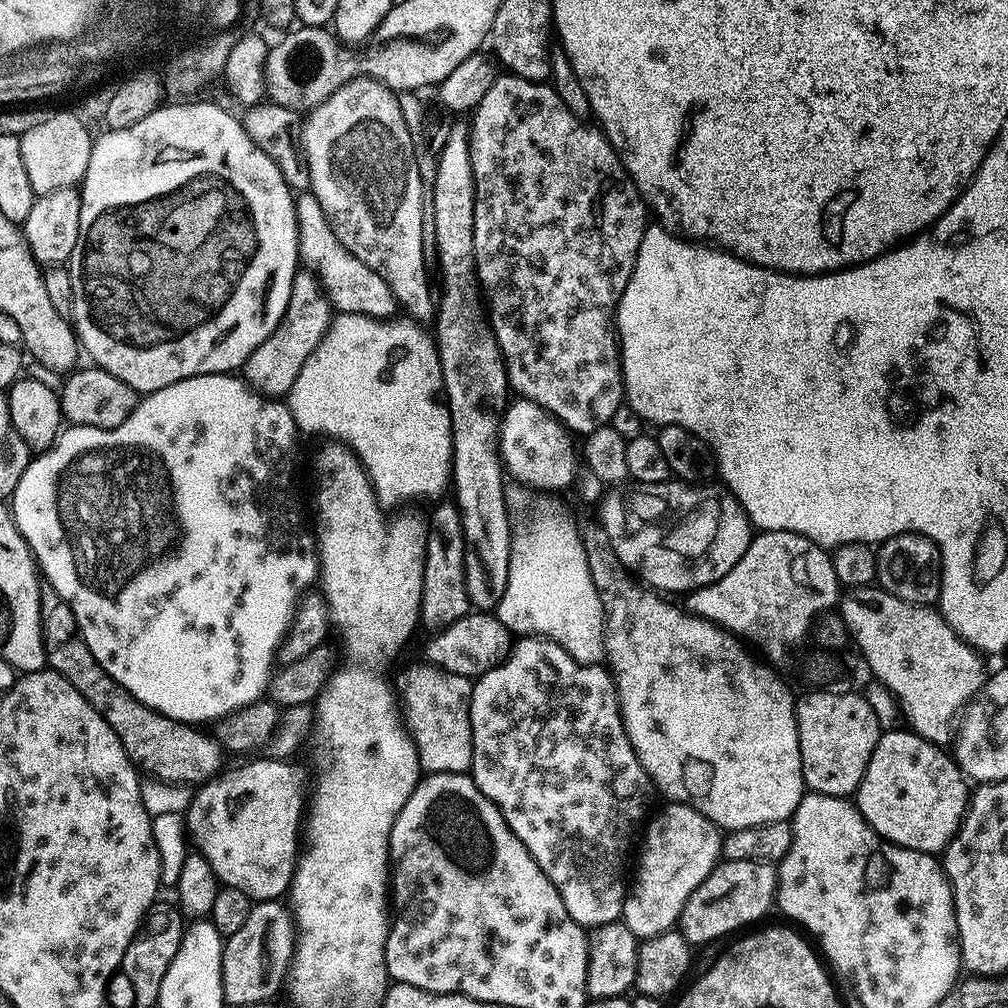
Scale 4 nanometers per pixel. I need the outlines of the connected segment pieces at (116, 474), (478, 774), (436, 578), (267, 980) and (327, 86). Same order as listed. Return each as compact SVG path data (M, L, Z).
M232 374L194 376L186 378L182 382L174 382L174 386L166 386L157 392L149 392L137 403L136 409L130 414L130 418L126 418L126 422L122 422L116 428L65 427L60 435L57 436L56 443L52 447L33 455L29 459L26 470L10 497L10 511L12 519L16 522L16 528L22 534L24 541L28 543L29 548L32 549L33 557L39 571L42 573L43 579L54 586L54 590L58 590L60 597L67 602L72 613L76 615L76 627L80 637L86 642L90 654L94 654L94 658L98 658L98 662L106 670L106 674L110 674L123 688L130 690L130 694L134 694L134 698L138 698L146 706L150 706L170 718L185 722L200 722L196 720L215 721L225 716L226 713L233 712L247 704L256 703L257 700L265 695L268 678L274 668L276 647L280 644L280 639L284 637L284 631L288 629L288 623L292 621L292 611L296 609L298 599L296 588L304 588L300 590L311 589L308 587L311 584L313 587L314 581L318 576L316 541L313 533L309 529L308 532L304 529L304 520L300 517L299 506L296 505L296 492L291 488L292 463L296 460L296 436L298 437L298 429L294 418L290 414L287 403L281 402L276 398L265 398L253 392L243 379L237 378L235 380L236 378Z
M525 636L517 639L513 643L511 652L507 658L498 666L494 666L489 672L483 672L481 676L472 685L472 701L470 702L470 722L472 723L472 767L470 775L472 781L478 786L478 790L482 790L482 794L486 794L486 798L490 798L498 806L498 810L504 815L504 820L510 826L510 830L522 842L522 846L526 846L528 853L534 858L534 862L538 862L538 866L546 874L546 878L550 878L550 882L554 882L554 886L558 890L558 894L562 898L562 902L566 906L566 910L570 914L570 918L574 918L582 926L595 926L598 924L610 924L621 919L624 910L624 898L626 895L626 876L624 880L624 867L628 864L628 851L632 848L632 835L645 823L648 812L648 795L653 795L654 785L652 779L646 774L646 770L636 757L636 751L632 748L628 735L624 730L624 720L620 717L620 701L616 698L616 684L612 681L612 673L603 667L594 664L580 664L574 658L570 658L570 654L566 654L566 650L562 650L552 640L545 640L534 636Z
M451 499L444 500L432 512L428 534L424 573L422 574L422 602L420 624L428 634L442 632L454 626L458 618L469 615L470 605L466 594L464 569L464 531L460 510Z
M280 900L253 903L246 923L224 940L221 980L225 1005L260 1004L270 999L279 986L281 989L293 947L294 925L289 909Z
M296 26L281 36L284 37L277 44L271 45L264 67L264 90L273 104L304 114L326 102L326 98L343 84L361 75L361 57L355 56L352 53L355 51L341 43L327 27Z

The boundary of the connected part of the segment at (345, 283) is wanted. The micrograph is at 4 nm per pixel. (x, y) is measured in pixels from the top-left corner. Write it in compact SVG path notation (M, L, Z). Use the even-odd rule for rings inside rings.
M310 190L301 191L297 196L300 197L295 197L294 203L300 251L298 260L311 275L319 280L320 287L324 289L324 295L328 297L329 305L340 314L349 312L377 318L395 317L398 303L390 286L376 270L366 266L361 259L346 250L346 246L342 246L326 218L326 210L322 210L322 202L318 202L318 198Z

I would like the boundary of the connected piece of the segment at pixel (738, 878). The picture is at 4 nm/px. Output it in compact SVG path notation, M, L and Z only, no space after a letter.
M724 860L690 894L680 911L678 930L692 946L716 940L743 924L762 919L768 907L773 907L775 894L776 870L771 863Z

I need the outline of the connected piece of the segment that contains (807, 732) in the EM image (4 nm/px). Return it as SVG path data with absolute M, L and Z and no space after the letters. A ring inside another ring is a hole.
M808 692L796 702L798 746L804 787L808 792L851 797L866 774L866 766L882 735L882 725L870 710L867 695L856 692Z

